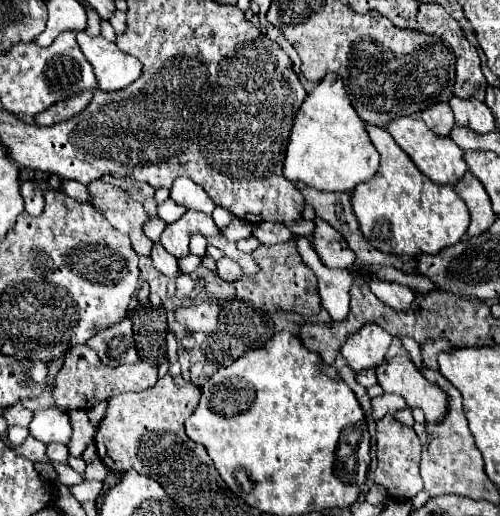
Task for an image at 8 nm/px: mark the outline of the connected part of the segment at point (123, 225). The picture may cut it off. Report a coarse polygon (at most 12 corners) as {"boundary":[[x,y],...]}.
{"boundary":[[94,180],[92,204],[130,236],[136,254],[150,256],[142,232],[144,206],[122,188]]}

